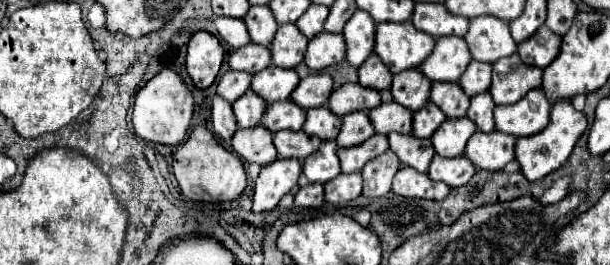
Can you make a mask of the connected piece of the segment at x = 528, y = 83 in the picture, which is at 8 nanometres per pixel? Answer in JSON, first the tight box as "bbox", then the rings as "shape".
{"bbox":[489,53,543,105],"shape":[[[517,53],[513,57],[505,57],[495,61],[493,65],[493,83],[489,93],[495,105],[517,103],[527,91],[541,85],[543,71],[533,65],[523,65]]]}

